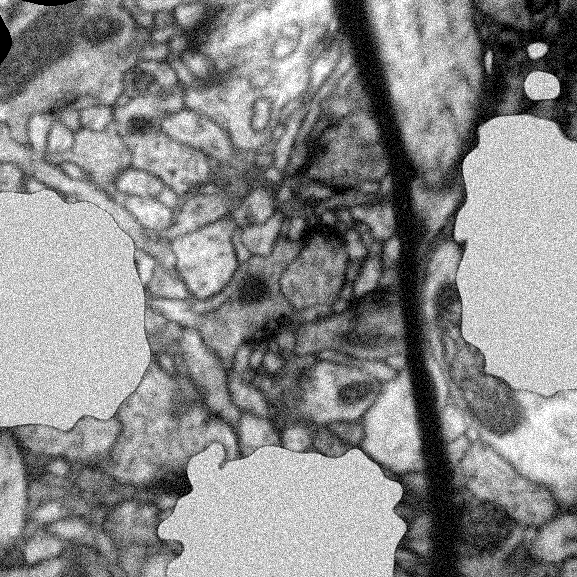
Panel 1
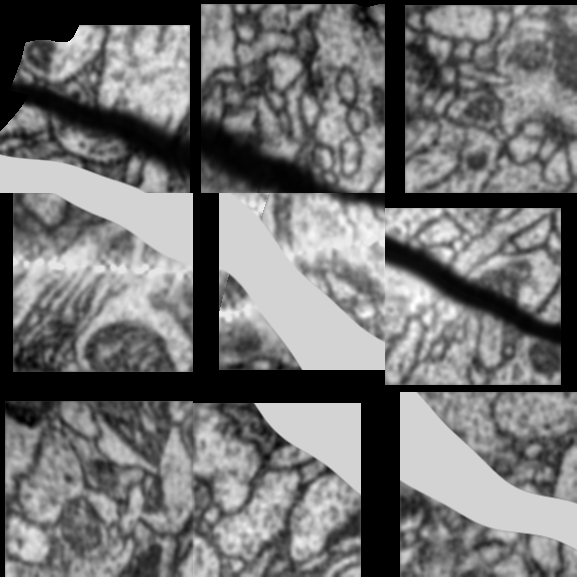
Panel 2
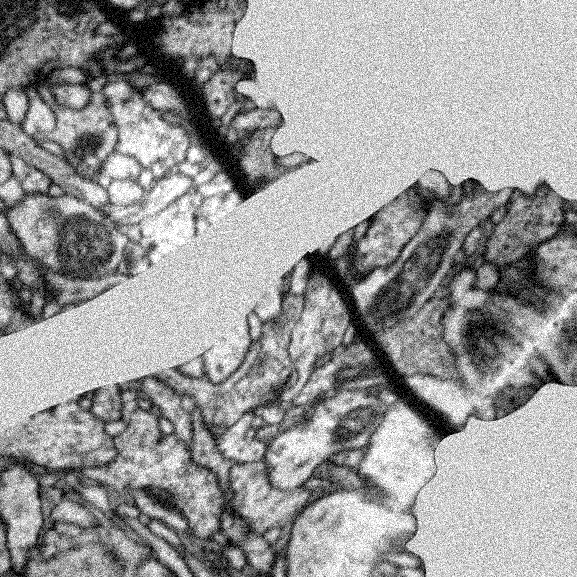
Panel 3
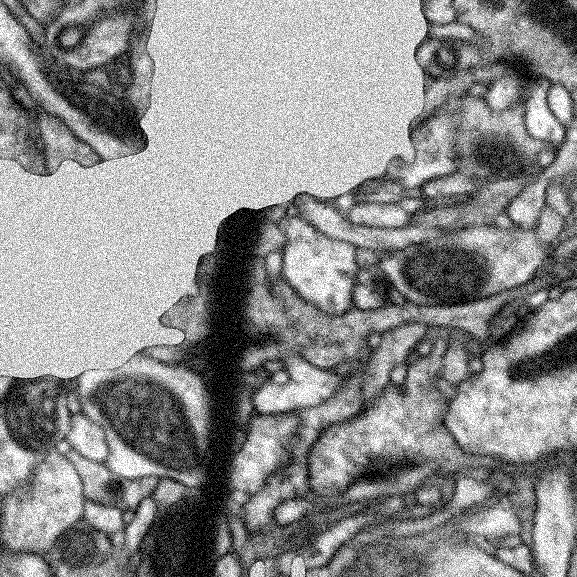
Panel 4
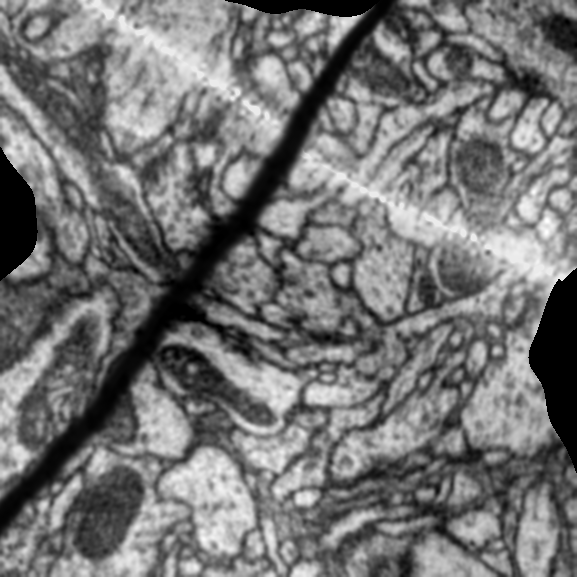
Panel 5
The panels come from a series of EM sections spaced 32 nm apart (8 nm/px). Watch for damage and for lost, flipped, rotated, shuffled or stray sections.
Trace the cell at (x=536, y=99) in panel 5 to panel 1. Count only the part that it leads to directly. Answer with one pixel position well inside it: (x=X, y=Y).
(x=61, y=140)

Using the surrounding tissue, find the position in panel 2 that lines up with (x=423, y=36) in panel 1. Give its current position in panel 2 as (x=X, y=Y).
(x=155, y=56)

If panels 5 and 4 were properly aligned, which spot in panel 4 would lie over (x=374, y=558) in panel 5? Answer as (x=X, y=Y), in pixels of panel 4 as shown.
(x=376, y=562)

